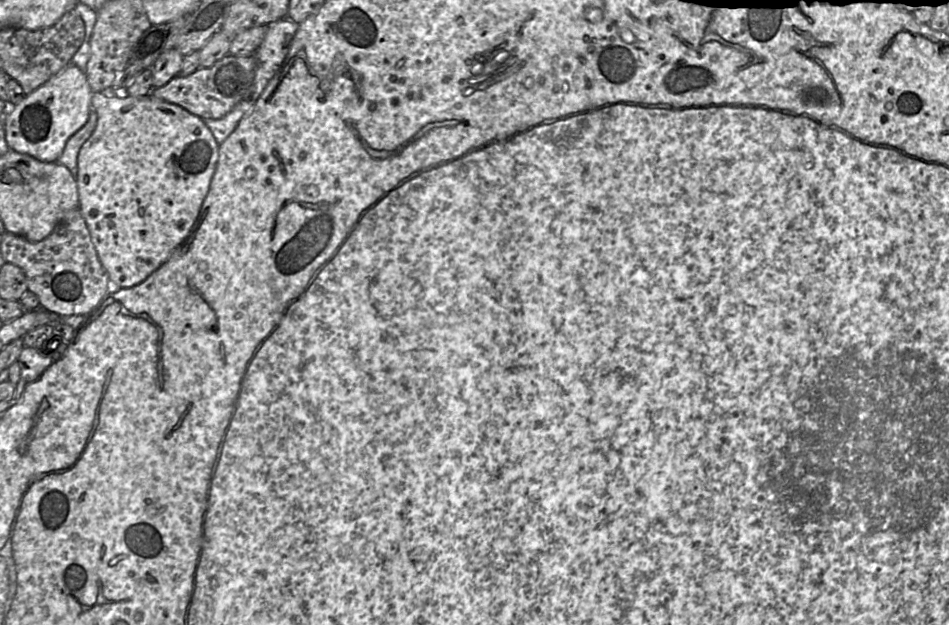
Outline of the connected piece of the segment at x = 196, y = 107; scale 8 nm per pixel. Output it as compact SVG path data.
M228 54L208 68L199 68L188 76L176 76L167 84L153 88L150 94L177 104L201 119L220 119L239 103L250 89L256 69L254 55L237 57Z

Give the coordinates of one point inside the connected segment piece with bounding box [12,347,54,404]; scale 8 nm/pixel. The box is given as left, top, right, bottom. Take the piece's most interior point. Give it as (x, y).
(33, 363)

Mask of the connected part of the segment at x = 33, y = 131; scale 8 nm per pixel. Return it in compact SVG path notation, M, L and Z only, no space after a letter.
M70 63L15 106L5 119L5 137L9 148L42 162L57 162L68 139L89 119L92 89L86 74Z

